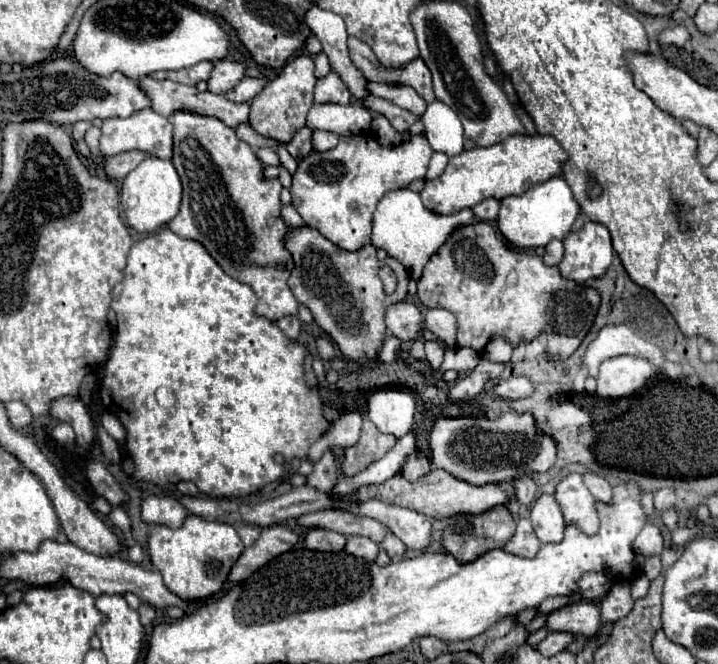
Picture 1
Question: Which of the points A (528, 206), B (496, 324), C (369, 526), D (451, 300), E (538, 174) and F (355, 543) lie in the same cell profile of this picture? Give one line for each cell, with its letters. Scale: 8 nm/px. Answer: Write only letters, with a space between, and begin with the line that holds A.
A
B D
C
E
F

